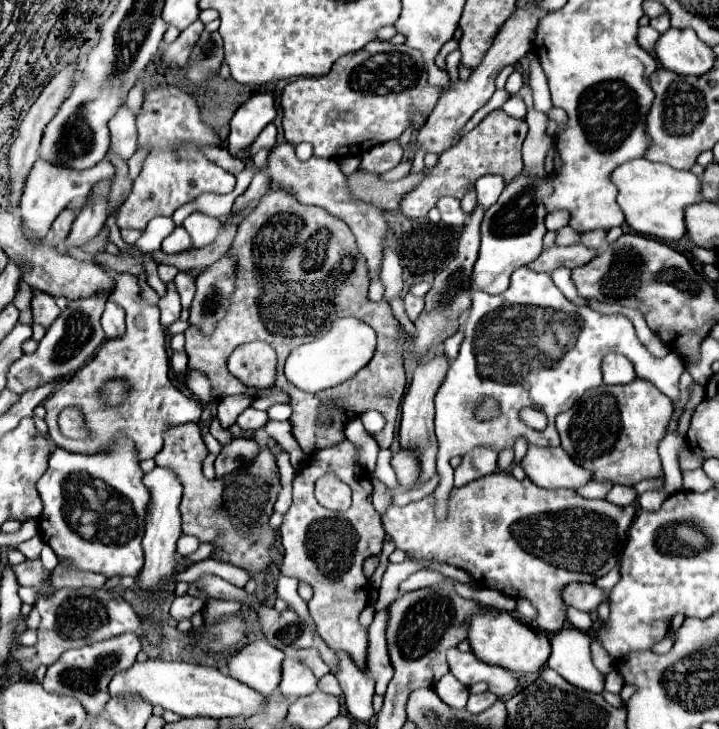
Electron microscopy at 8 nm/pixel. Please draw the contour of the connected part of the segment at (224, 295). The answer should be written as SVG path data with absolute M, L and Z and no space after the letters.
M223 256L221 260L217 260L197 276L197 282L195 282L197 292L189 310L189 324L195 326L203 336L211 336L217 324L225 318L229 310L229 300L235 290L235 276L237 276L237 270L235 270L235 260L231 256Z

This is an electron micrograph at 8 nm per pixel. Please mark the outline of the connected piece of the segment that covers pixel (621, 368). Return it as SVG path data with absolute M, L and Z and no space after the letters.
M609 352L603 356L601 370L603 370L603 384L629 384L637 376L631 360L617 352Z

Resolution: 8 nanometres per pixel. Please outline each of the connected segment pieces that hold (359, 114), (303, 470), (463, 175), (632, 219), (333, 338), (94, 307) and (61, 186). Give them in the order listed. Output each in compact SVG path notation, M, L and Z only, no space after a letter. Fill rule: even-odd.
M373 40L365 48L341 56L327 76L289 82L281 94L281 124L289 144L309 142L315 148L315 156L359 156L377 144L399 138L409 126L407 108L411 104L421 104L421 112L429 114L437 100L439 90L427 84L423 58L417 50L405 48L405 44ZM377 88L405 90L379 94Z
M349 440L313 452L313 456L303 462L293 480L293 504L287 510L279 532L285 548L281 572L285 576L305 580L313 588L313 598L307 602L307 606L317 634L333 652L347 652L357 668L367 672L369 640L367 628L359 624L359 614L367 606L371 582L363 574L363 560L381 552L385 530L381 516L371 504L369 474L359 466L355 448ZM325 474L335 474L341 482L351 486L353 504L349 510L333 512L315 500L315 480Z
M493 110L471 132L461 136L461 140L453 148L445 150L439 156L441 160L437 162L437 166L429 170L429 176L403 198L401 202L403 214L409 218L423 218L437 204L441 196L457 196L461 200L463 186L473 184L477 178L485 174L501 174L507 182L513 180L513 176L517 176L517 172L523 170L521 144L525 134L527 134L527 122L523 118L517 120L505 114L503 110Z
M637 158L617 166L611 174L611 182L619 190L617 204L621 206L627 224L645 236L655 236L661 240L679 240L685 236L683 210L689 204L701 200L699 196L699 178L687 170L673 170L667 164L649 162Z
M359 318L335 320L331 330L303 346L297 346L285 362L285 378L303 392L321 392L331 386L339 386L353 378L375 354L375 330Z
M99 290L93 296L69 300L67 308L61 310L57 320L47 328L37 350L31 354L23 354L11 366L11 370L7 374L7 386L5 388L15 392L15 394L21 394L25 390L33 390L41 384L47 384L49 380L61 380L65 376L75 374L85 364L85 360L95 352L95 348L105 340L99 318L103 314L107 296L109 294L105 290Z
M39 158L25 182L23 188L23 196L21 196L21 204L19 204L19 214L23 218L23 226L25 226L25 234L31 240L43 240L47 230L51 228L53 220L59 216L59 212L77 198L85 198L89 194L89 190L93 188L95 182L99 182L101 178L111 178L115 175L116 170L111 162L101 162L95 168L89 170L73 170L73 168L63 168L59 164L51 164L43 158Z

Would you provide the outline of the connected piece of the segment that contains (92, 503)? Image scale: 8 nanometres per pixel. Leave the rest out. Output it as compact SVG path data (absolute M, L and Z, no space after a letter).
M119 438L113 444L113 450L97 452L97 454L73 454L61 448L49 456L49 468L37 482L37 492L43 500L43 514L37 518L39 530L43 532L43 540L53 548L59 556L61 564L73 566L77 570L89 570L103 574L107 578L113 576L131 576L135 578L143 564L141 536L145 532L145 516L150 494L141 482L143 470L139 468L135 444L129 438Z

